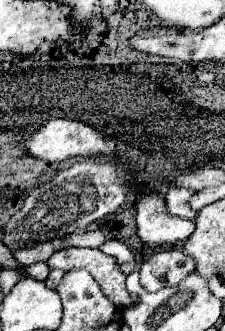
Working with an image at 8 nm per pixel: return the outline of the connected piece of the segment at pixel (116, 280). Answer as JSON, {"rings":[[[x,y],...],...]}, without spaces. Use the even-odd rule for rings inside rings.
{"rings":[[[61,249],[51,255],[47,261],[51,269],[61,269],[61,271],[73,271],[73,269],[85,269],[89,271],[95,281],[99,283],[103,295],[115,303],[115,305],[127,305],[131,303],[131,297],[125,289],[125,277],[115,269],[117,261],[99,249]]]}

